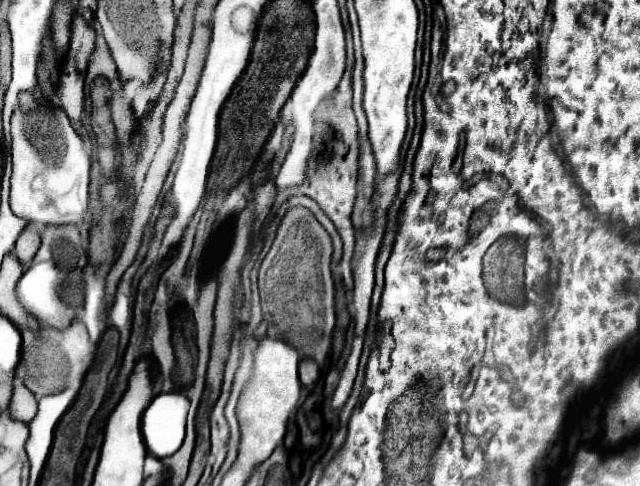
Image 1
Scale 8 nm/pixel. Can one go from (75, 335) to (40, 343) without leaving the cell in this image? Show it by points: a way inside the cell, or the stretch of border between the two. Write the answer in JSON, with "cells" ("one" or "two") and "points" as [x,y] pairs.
{"cells":"one","points":[[58,349]]}

